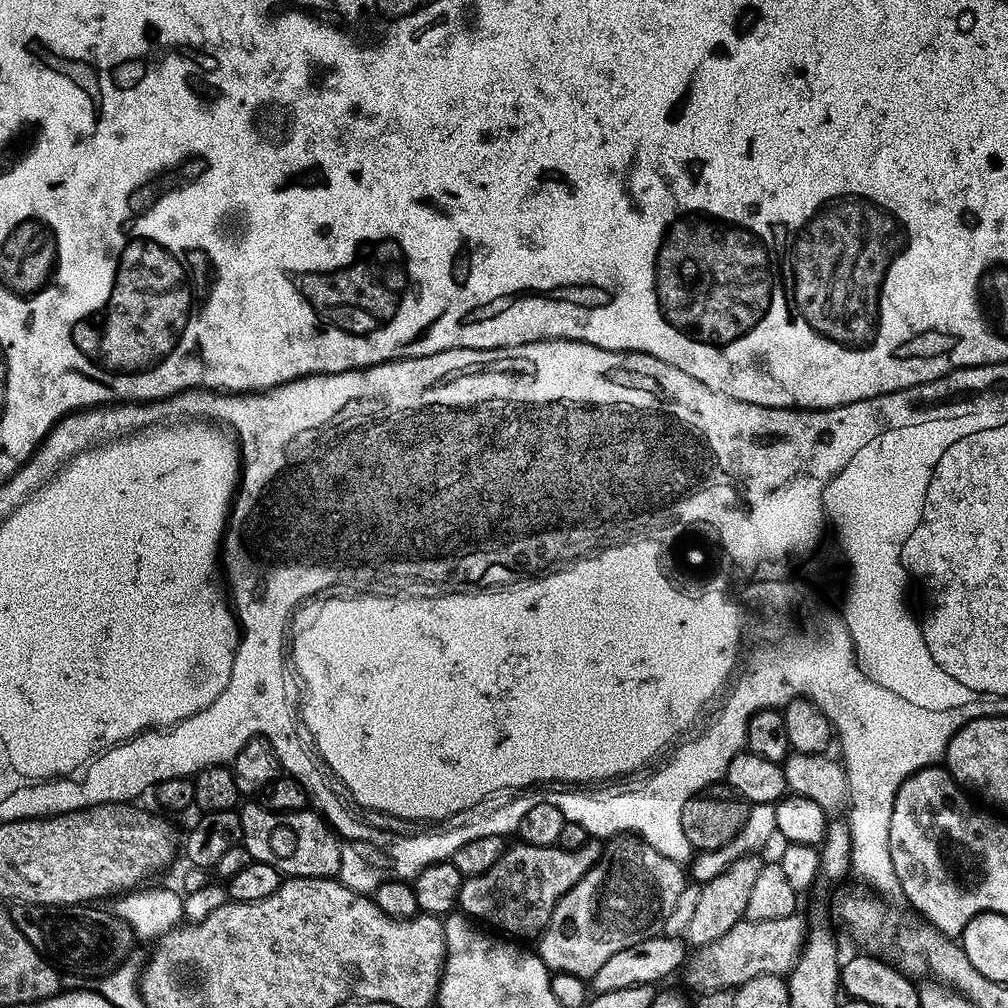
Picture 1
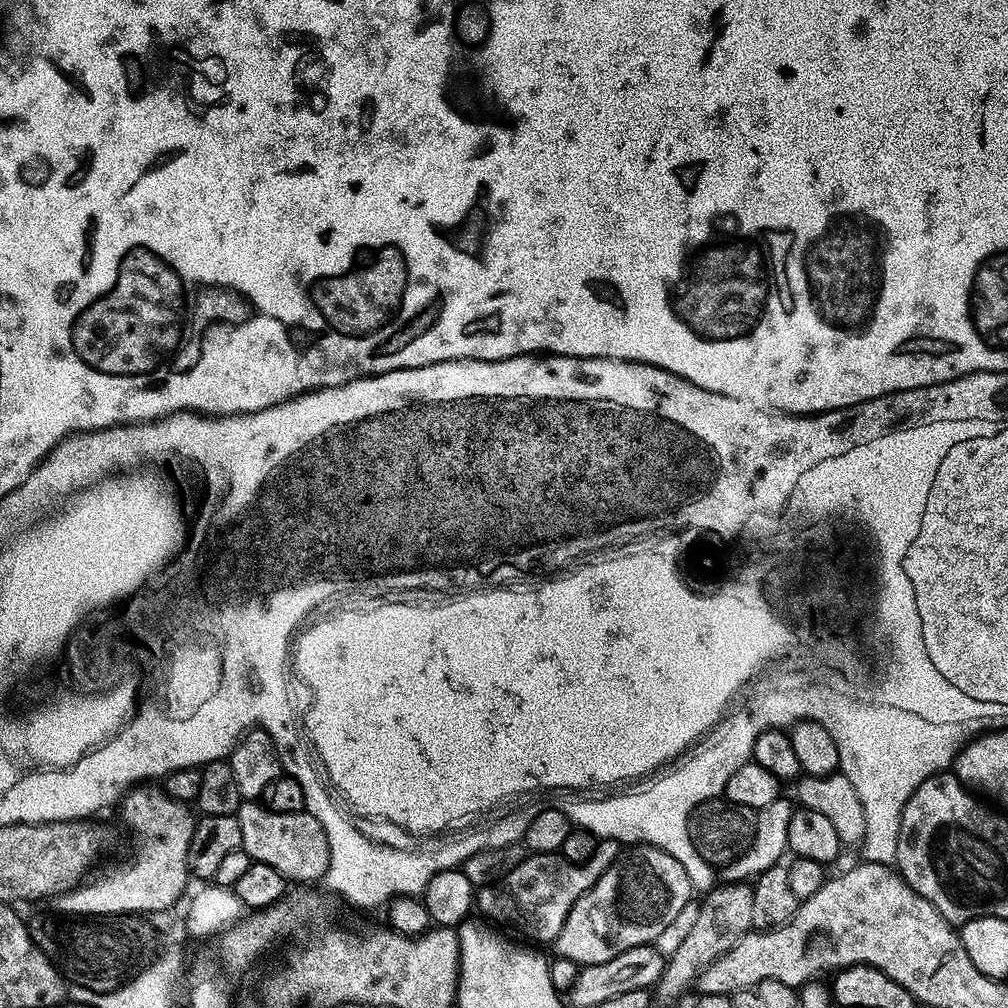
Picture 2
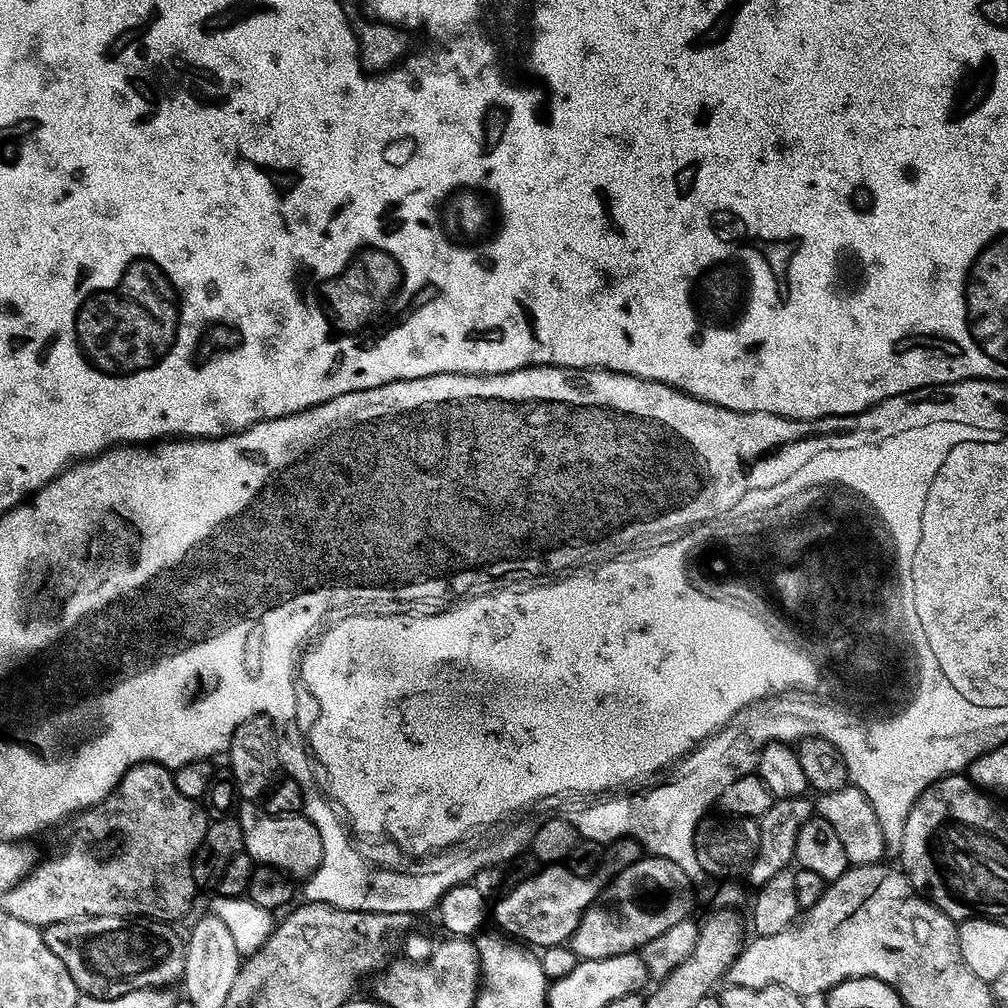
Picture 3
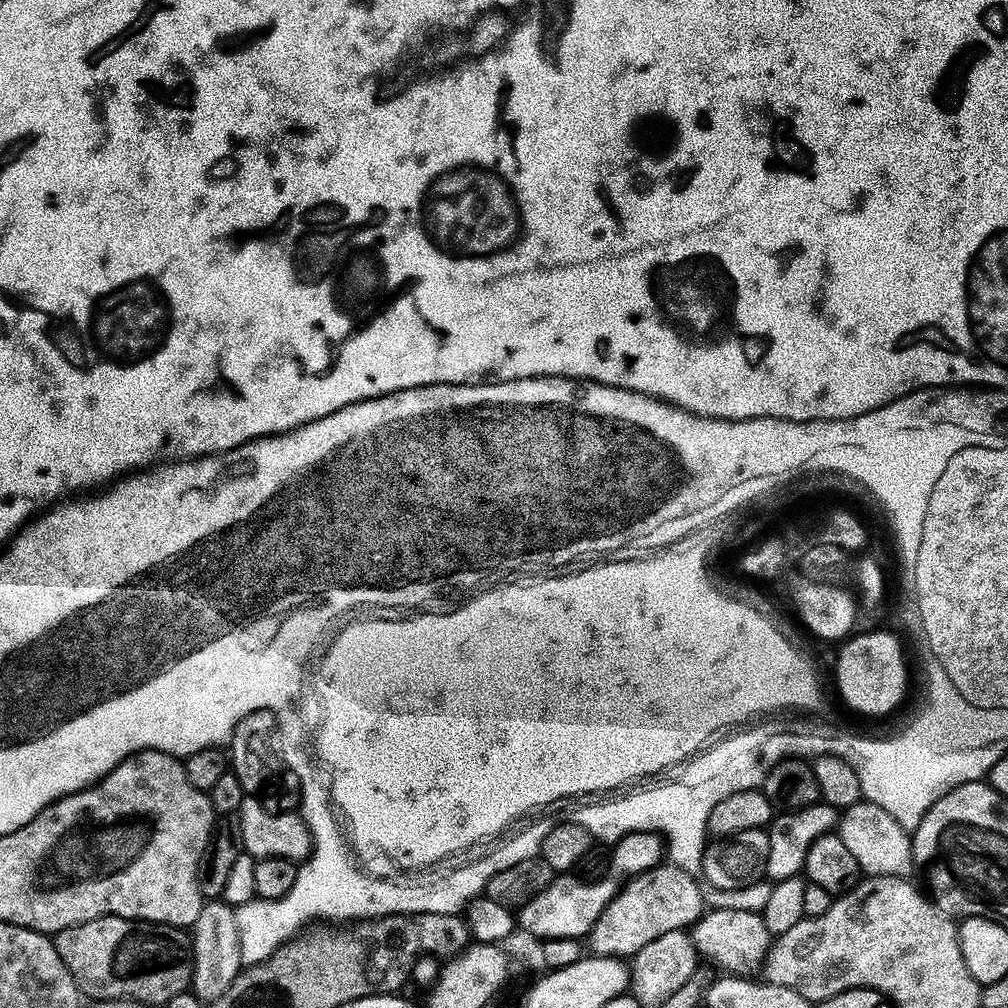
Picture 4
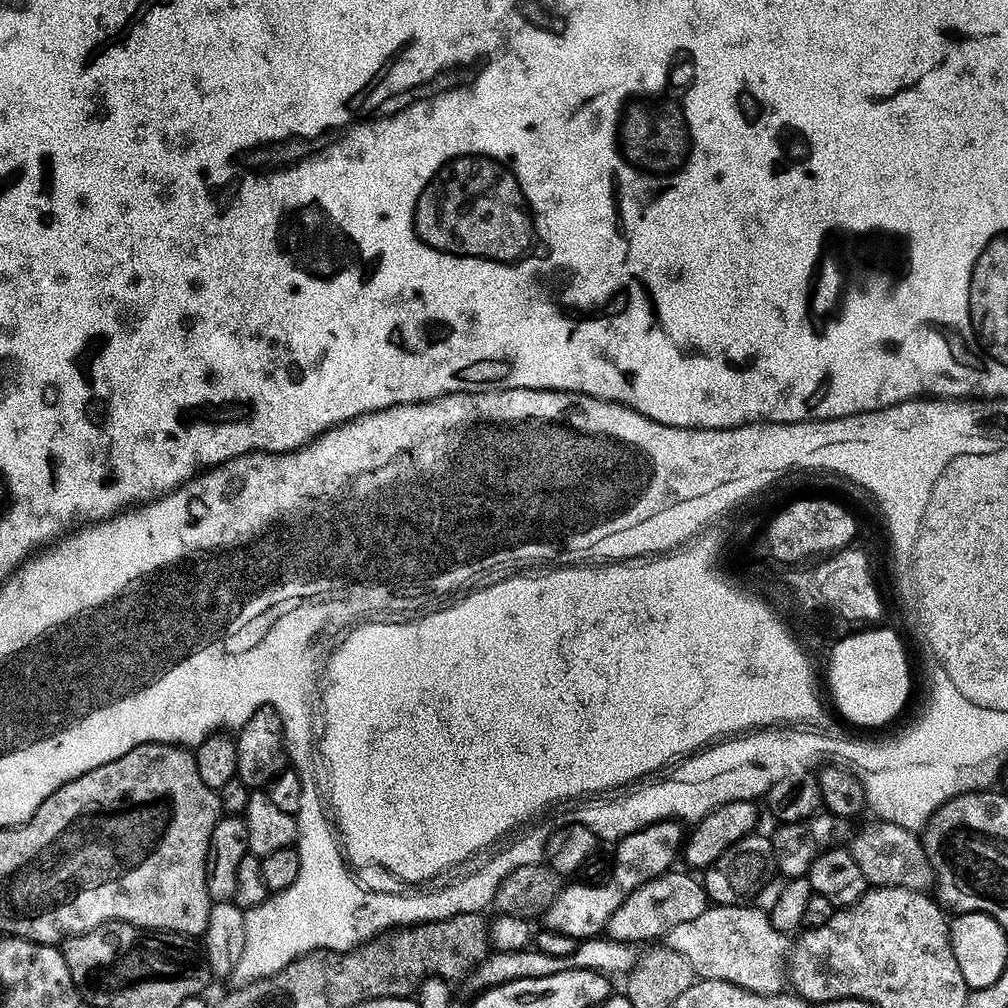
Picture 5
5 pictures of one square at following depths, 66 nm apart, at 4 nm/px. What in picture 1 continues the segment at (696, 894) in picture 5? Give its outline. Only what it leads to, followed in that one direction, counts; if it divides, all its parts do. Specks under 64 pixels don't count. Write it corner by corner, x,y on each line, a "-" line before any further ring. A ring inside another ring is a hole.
625,834
623,836
612,837
604,844
604,852
598,858
598,862
596,862
581,880
577,882
562,899
560,899
558,906
554,906
554,914
550,918
547,928
545,928
538,937
538,943
540,943
538,955
541,962
543,962
553,973
565,972
566,974
574,974
575,976
583,976
585,978
595,977
596,972
602,970
602,966
606,966
606,962
610,962
610,958
614,958
614,954
618,954
622,950
626,950
638,942
648,940
651,936
658,936
663,933
666,918
670,918
670,910
674,910
674,905
677,904
678,898
681,897
685,883
685,869
681,867
677,861
666,858
658,853
657,850
654,850
654,846
650,846
639,836

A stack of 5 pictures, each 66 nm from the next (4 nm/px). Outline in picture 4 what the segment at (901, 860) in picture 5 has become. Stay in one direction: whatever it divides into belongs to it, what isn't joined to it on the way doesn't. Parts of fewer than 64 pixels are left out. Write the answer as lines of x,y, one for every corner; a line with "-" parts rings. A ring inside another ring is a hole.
860,799
857,804
839,813
838,834
846,845
846,850
854,858
857,869
864,876
902,876
911,877
914,872
912,863
912,837
905,825
899,824
882,806
871,800

